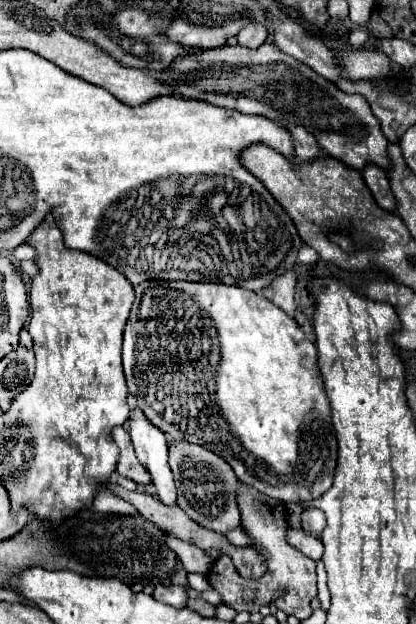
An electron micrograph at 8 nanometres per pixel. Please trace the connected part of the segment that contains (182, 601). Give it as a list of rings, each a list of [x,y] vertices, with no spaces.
[[[157,585],[153,591],[153,597],[157,601],[173,605],[173,607],[185,607],[187,599],[189,599],[187,591],[189,591],[189,587],[185,587],[185,585],[169,585],[169,587]]]

